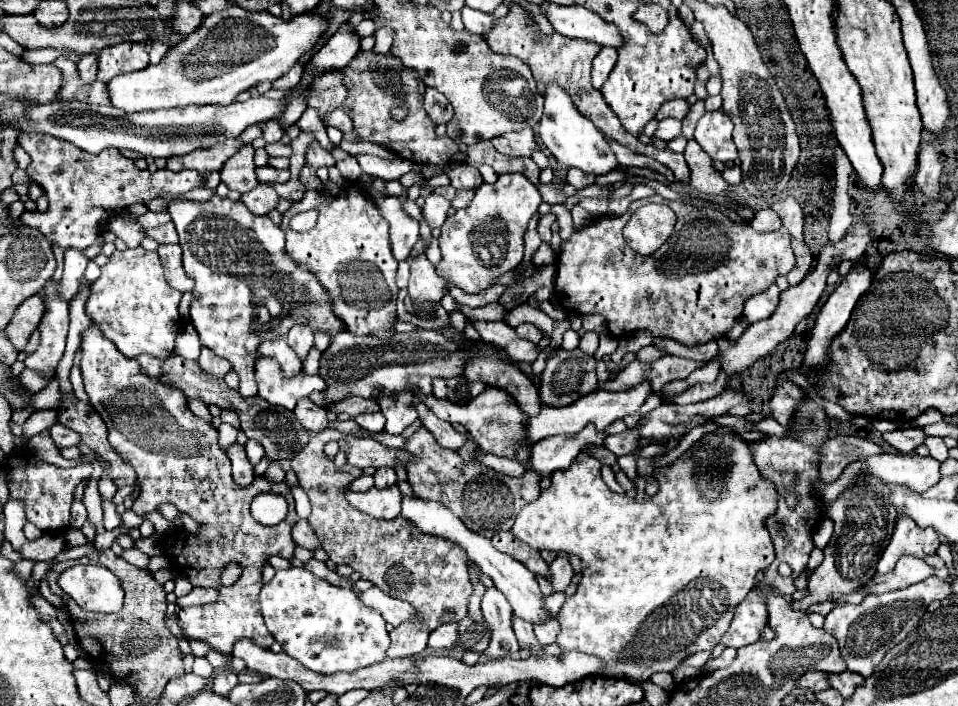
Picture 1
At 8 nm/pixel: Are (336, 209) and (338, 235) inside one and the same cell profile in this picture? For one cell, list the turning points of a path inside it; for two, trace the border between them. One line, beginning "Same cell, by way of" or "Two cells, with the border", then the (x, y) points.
Same cell, by way of (342, 222)

